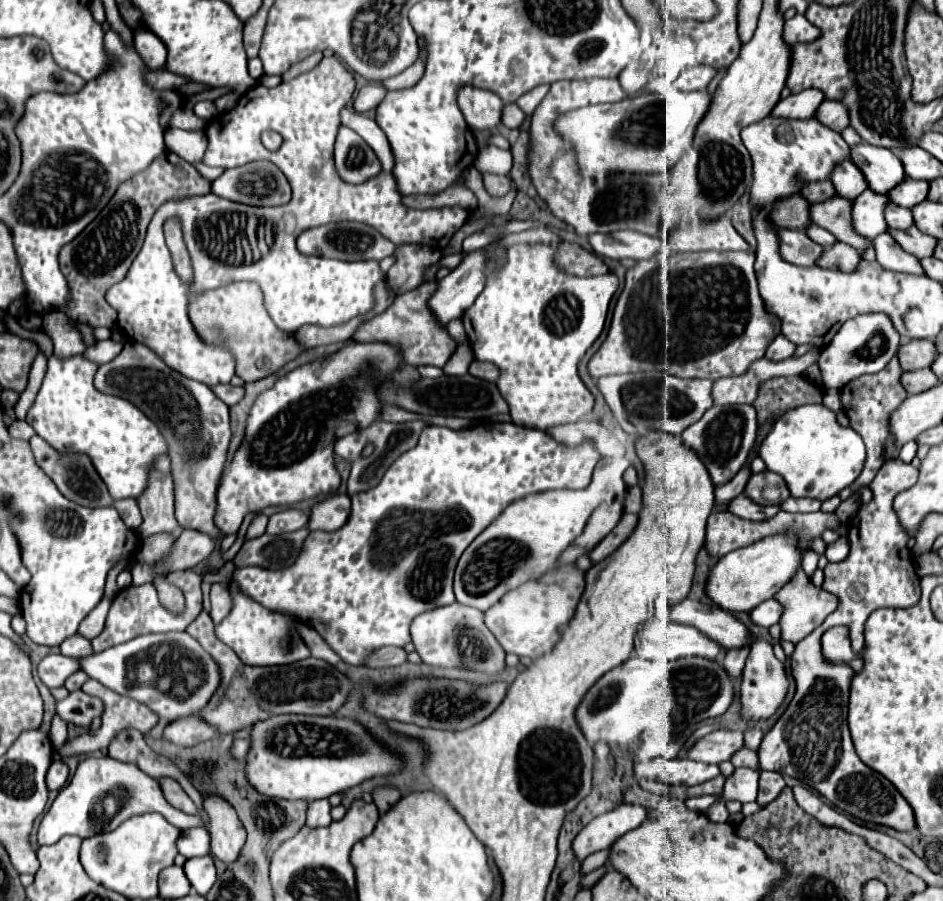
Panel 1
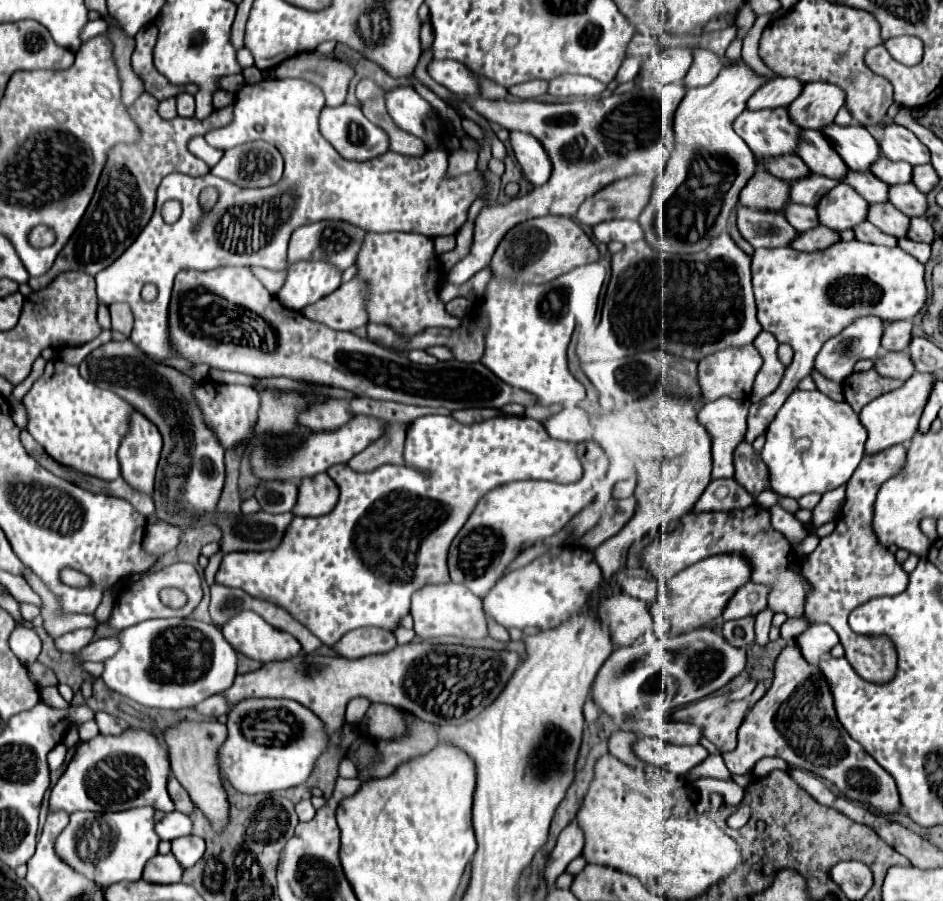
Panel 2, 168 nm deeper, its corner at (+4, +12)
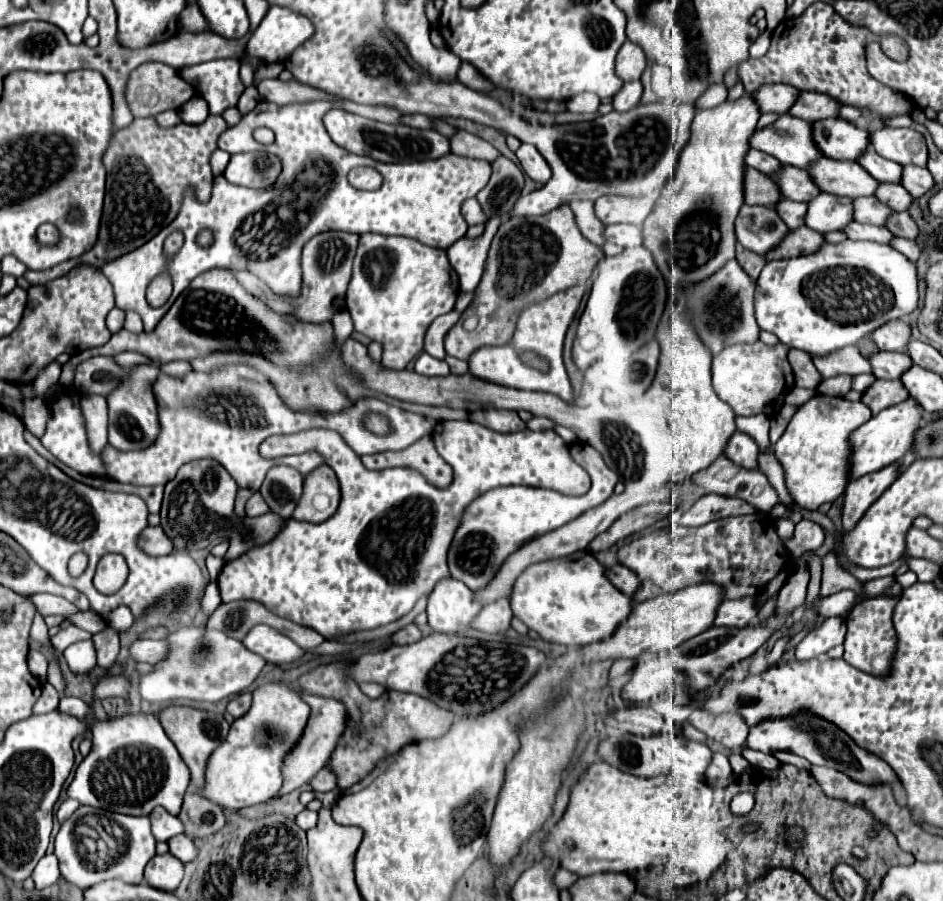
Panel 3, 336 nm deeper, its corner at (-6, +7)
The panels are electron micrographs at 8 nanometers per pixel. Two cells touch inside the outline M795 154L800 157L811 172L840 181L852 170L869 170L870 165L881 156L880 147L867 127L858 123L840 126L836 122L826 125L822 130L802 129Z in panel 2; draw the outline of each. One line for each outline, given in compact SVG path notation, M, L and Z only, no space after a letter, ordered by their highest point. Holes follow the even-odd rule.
M832 122L821 131L849 169L869 170L870 165L881 156L878 142L867 127L858 123L840 126Z
M802 129L795 154L811 172L840 181L848 172L840 155L834 151L821 130Z

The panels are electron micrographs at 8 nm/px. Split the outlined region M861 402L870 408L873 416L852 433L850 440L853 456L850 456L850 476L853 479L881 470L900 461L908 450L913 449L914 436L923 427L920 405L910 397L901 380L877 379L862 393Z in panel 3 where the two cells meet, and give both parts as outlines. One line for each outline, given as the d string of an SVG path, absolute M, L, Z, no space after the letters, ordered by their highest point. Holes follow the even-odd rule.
M877 379L868 390L862 393L861 402L875 415L888 406L899 404L909 397L910 394L907 393L901 380Z
M906 398L903 402L888 406L879 414L873 415L868 422L852 433L850 437L853 447L853 456L850 456L851 478L862 477L864 474L881 470L893 462L900 461L908 450L914 448L915 433L925 422L920 407L914 398Z

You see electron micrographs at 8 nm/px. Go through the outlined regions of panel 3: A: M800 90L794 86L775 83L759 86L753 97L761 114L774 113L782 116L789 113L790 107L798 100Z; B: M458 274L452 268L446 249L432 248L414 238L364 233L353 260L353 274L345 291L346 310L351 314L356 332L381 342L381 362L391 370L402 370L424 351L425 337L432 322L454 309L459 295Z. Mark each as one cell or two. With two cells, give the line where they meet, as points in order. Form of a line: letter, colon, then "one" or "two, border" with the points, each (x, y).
A: one
B: one

